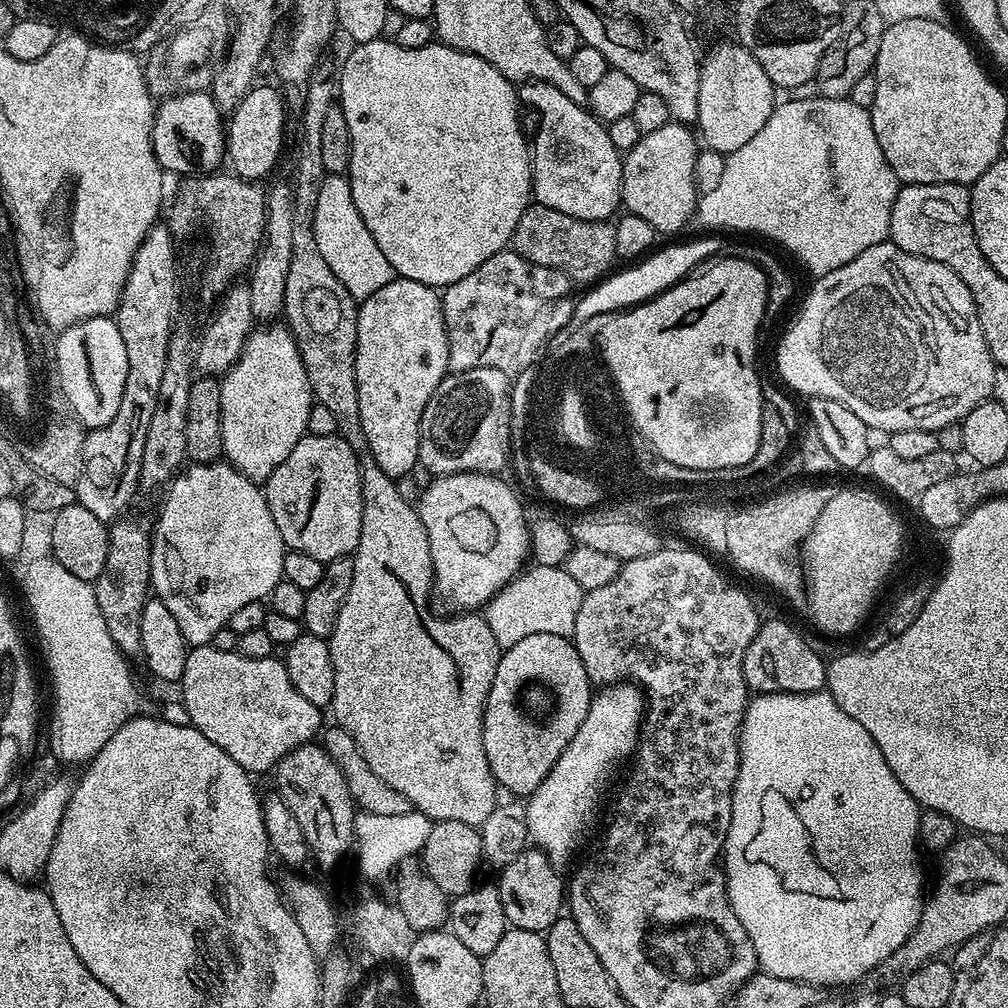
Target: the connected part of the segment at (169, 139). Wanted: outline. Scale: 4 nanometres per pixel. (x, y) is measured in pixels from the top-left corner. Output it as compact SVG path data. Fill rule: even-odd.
M211 91L180 92L172 94L169 100L159 101L152 117L152 149L156 155L156 161L164 169L165 173L180 172L183 168L201 168L201 173L212 174L217 171L220 163L226 160L226 120L222 115L222 109L216 105Z

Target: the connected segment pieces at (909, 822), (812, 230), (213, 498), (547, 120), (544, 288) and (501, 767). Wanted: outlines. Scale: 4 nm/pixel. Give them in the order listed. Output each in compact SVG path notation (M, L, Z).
M826 690L818 692L761 692L753 695L748 701L748 709L744 712L744 722L740 725L740 769L738 770L738 778L732 787L730 830L724 839L722 871L724 873L724 887L728 889L730 906L734 910L734 914L738 914L738 922L742 922L742 926L746 926L746 934L750 934L750 942L754 942L757 965L763 971L770 973L771 976L801 980L807 984L821 986L852 984L855 980L862 979L863 976L865 979L872 969L881 967L884 960L890 958L890 954L894 954L894 950L898 950L898 946L902 946L902 942L906 942L906 938L910 938L910 934L919 926L922 918L926 888L924 892L924 868L920 865L921 849L918 847L921 815L922 809L917 804L916 799L908 793L906 786L902 786L902 782L898 782L898 778L894 778L894 770L890 770L890 766L886 766L886 758L882 758L882 750L878 750L878 742L874 742L874 738L870 738L870 734L866 734L864 727L859 722L854 722L854 718L850 718L850 714L846 714L846 710L842 710L842 706L838 706L838 702L834 702L834 698Z
M819 94L813 97L813 100L788 100L785 104L777 103L762 130L754 135L750 142L723 157L724 169L721 170L716 185L705 196L703 193L699 197L695 215L698 220L700 216L701 222L708 230L729 228L732 232L757 232L760 236L769 236L774 243L781 244L788 252L793 252L813 272L813 277L819 278L838 270L838 266L846 266L846 262L854 262L854 258L858 258L862 250L870 250L870 246L878 246L889 239L890 210L894 210L894 198L898 198L902 182L886 162L882 146L878 146L878 138L874 138L872 114L869 109L858 106L850 98L835 100Z
M228 462L193 463L167 485L164 505L152 536L151 591L174 614L182 638L192 648L211 644L218 630L228 627L230 617L246 602L264 602L284 574L285 546L274 517L270 515L264 489Z
M549 84L519 85L518 100L540 115L536 137L530 140L535 203L550 206L550 210L562 210L570 218L611 221L617 215L616 207L619 209L622 204L620 187L624 173L622 152L612 141L613 133L585 105L570 102L562 90Z
M505 250L494 254L478 270L458 278L458 282L449 284L442 292L444 305L444 325L448 331L448 367L453 373L479 368L503 368L516 360L516 355L524 348L524 339L528 336L528 323L547 306L551 300L560 300L574 288L574 281L562 270L538 266L526 262L517 252Z
M530 634L503 649L484 707L484 749L501 789L527 798L550 774L592 705L594 685L567 636Z

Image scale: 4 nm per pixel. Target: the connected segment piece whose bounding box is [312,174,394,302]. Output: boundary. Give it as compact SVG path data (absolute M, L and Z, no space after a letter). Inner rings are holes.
M325 175L322 190L318 190L318 204L314 206L312 229L318 242L318 254L326 258L326 266L338 274L338 282L350 290L356 301L365 300L374 294L374 290L382 290L382 286L394 279L386 254L382 254L378 242L374 242L374 234L366 230L366 222L362 222L362 214L358 214L358 206L354 206L354 194L347 175Z

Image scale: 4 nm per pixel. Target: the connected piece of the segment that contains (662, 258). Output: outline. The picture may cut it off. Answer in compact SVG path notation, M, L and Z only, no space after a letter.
M708 234L705 240L688 240L685 244L672 244L669 248L664 249L661 247L643 257L639 262L633 263L631 266L624 266L621 272L613 271L599 282L593 283L585 291L589 292L577 302L576 309L572 312L572 320L579 322L594 318L598 314L620 312L625 308L654 299L655 296L665 292L667 288L679 284L689 274L695 273L701 265L711 261L719 253L716 251L720 248L720 240L716 236L719 235Z

